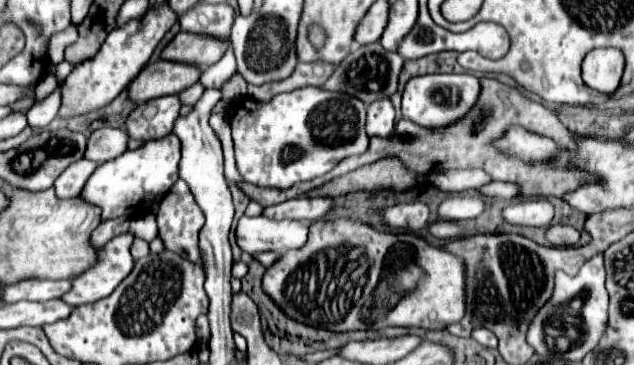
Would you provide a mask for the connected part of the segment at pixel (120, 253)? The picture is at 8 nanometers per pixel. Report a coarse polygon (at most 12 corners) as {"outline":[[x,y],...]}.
{"outline":[[130,233],[116,235],[96,263],[70,279],[60,299],[94,303],[132,271]]}

